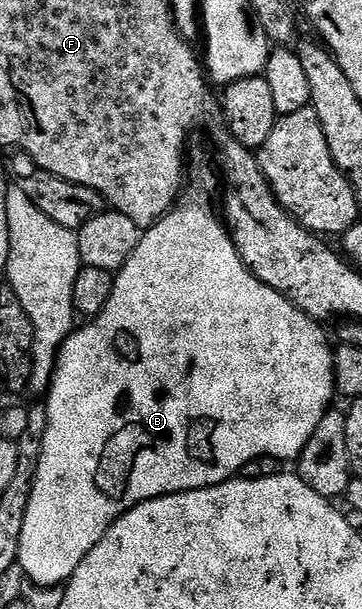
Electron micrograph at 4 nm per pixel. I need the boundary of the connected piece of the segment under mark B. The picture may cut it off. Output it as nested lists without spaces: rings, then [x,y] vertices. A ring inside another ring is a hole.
[[[192,157],[191,167],[187,172],[187,187],[184,189],[183,195],[174,204],[171,211],[157,221],[151,227],[144,229],[139,246],[135,250],[135,254],[131,254],[131,258],[127,258],[127,262],[121,267],[121,271],[116,273],[113,281],[113,293],[107,302],[107,306],[103,306],[103,310],[98,316],[92,320],[82,323],[80,327],[69,333],[68,338],[63,342],[60,352],[57,354],[57,368],[53,371],[53,382],[49,385],[47,393],[47,430],[45,437],[41,443],[41,453],[39,454],[39,462],[37,463],[37,473],[33,479],[33,489],[31,490],[31,502],[27,502],[27,518],[23,518],[23,538],[19,538],[19,558],[17,559],[20,571],[25,571],[25,576],[36,587],[39,588],[55,588],[64,585],[75,574],[75,570],[79,570],[79,562],[83,562],[83,558],[87,558],[87,554],[91,554],[91,550],[95,550],[95,546],[103,538],[103,534],[107,534],[107,530],[113,525],[124,512],[131,511],[135,506],[139,506],[148,500],[154,500],[160,496],[170,496],[171,494],[179,494],[180,492],[190,492],[191,490],[203,490],[210,488],[216,484],[222,484],[228,480],[234,479],[240,473],[241,468],[258,459],[260,456],[273,456],[275,459],[284,462],[296,461],[301,455],[302,450],[307,446],[307,442],[315,434],[315,430],[323,422],[326,412],[330,411],[329,404],[335,397],[337,392],[337,375],[333,372],[333,353],[334,349],[329,348],[329,344],[325,341],[325,332],[320,323],[311,319],[307,313],[301,312],[290,302],[289,297],[284,296],[281,292],[271,290],[271,286],[267,286],[263,282],[259,282],[259,278],[255,278],[249,272],[249,267],[241,260],[241,255],[237,253],[237,247],[233,244],[233,237],[229,235],[229,229],[224,223],[213,213],[213,183],[218,183],[219,176],[213,168],[204,160],[203,157]]]

